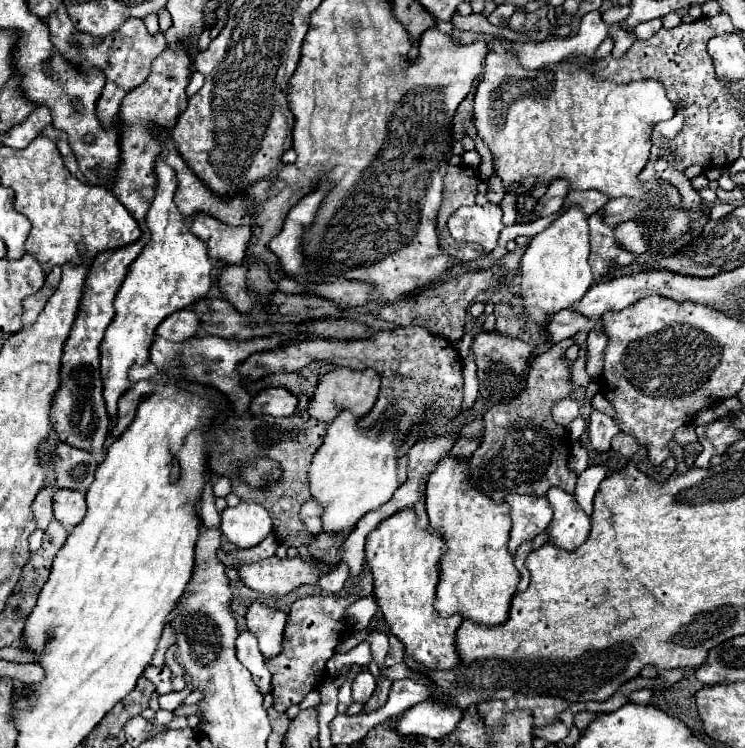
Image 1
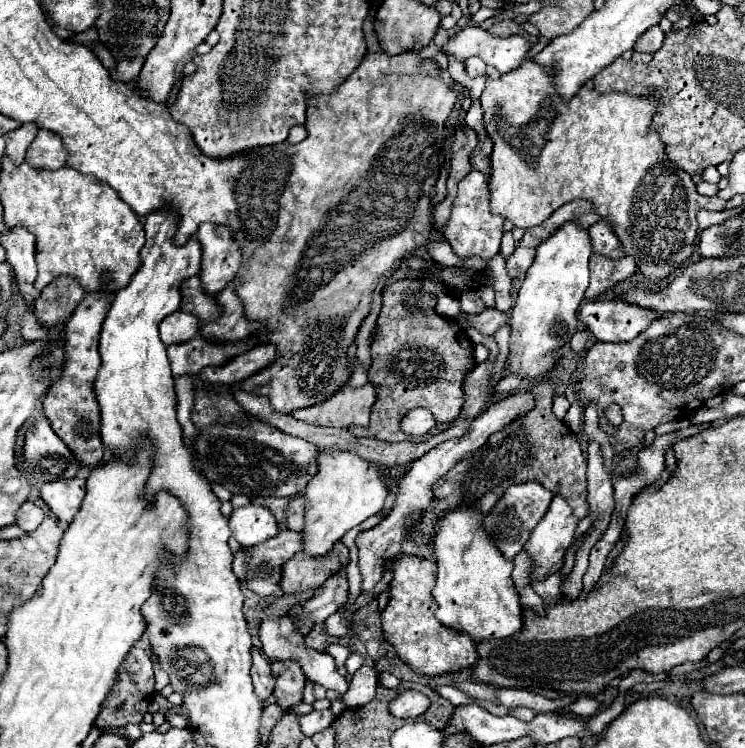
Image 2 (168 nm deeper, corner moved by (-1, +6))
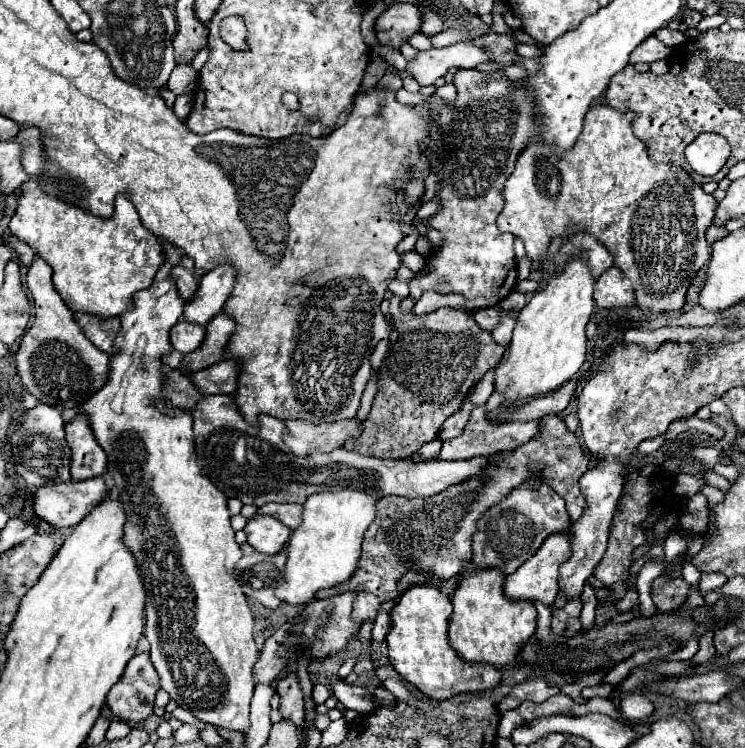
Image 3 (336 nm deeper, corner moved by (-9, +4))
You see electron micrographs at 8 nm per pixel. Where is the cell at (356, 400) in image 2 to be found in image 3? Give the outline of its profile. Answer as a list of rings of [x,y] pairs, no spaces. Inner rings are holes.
[[[354,418],[320,426],[302,420],[284,420],[284,426],[284,442],[298,458],[312,454],[314,450],[330,452],[332,448],[340,448],[348,438],[356,438],[362,432],[362,424],[358,424]]]

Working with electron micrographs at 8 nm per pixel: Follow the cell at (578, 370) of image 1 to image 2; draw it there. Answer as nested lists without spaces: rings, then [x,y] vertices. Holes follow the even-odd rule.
[[[554,396],[554,406],[552,406],[552,410],[554,410],[554,414],[556,414],[558,420],[564,420],[568,408],[570,408],[570,402],[568,402],[566,396]]]

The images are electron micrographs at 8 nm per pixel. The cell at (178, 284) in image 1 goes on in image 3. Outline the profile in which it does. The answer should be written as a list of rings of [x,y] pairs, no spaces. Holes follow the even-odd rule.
[[[166,244],[166,262],[162,264],[162,268],[158,270],[152,286],[148,290],[140,290],[136,296],[134,296],[134,310],[130,312],[124,312],[122,314],[122,330],[120,334],[116,336],[116,348],[118,352],[114,356],[110,356],[110,374],[108,374],[108,382],[104,384],[104,388],[94,394],[88,402],[82,404],[82,414],[88,416],[88,422],[90,422],[90,428],[94,432],[94,438],[98,440],[98,444],[102,446],[102,450],[106,452],[108,456],[108,472],[112,474],[114,482],[116,482],[116,496],[120,498],[122,506],[124,506],[124,512],[126,512],[126,524],[124,524],[124,536],[122,536],[122,542],[128,546],[128,550],[134,554],[134,560],[136,560],[136,566],[138,566],[138,572],[140,572],[140,578],[142,578],[142,584],[144,584],[144,590],[146,590],[146,624],[144,624],[144,636],[148,638],[150,642],[150,658],[152,658],[152,664],[160,676],[160,686],[170,694],[170,698],[184,710],[188,710],[190,714],[194,714],[198,720],[204,720],[204,722],[210,722],[218,728],[226,728],[226,730],[238,730],[238,732],[246,732],[248,726],[250,726],[250,700],[252,700],[252,694],[254,694],[254,680],[252,680],[252,668],[254,668],[254,662],[258,660],[260,652],[254,644],[254,636],[252,636],[252,628],[254,628],[254,616],[248,608],[248,602],[246,602],[246,596],[240,588],[240,584],[234,580],[232,576],[232,570],[236,566],[236,562],[242,558],[242,550],[240,546],[234,542],[234,530],[230,526],[230,512],[228,512],[228,506],[226,506],[226,496],[200,472],[200,466],[196,462],[196,452],[194,452],[194,434],[192,434],[192,418],[188,412],[184,410],[176,410],[176,416],[166,416],[162,412],[158,412],[154,408],[154,400],[158,398],[164,398],[162,396],[162,382],[164,382],[164,376],[162,376],[162,354],[170,352],[170,330],[172,326],[182,318],[182,310],[184,310],[184,302],[178,298],[178,292],[176,292],[176,286],[170,278],[170,270],[178,264],[178,260],[182,258],[182,252],[174,246],[168,246]]]

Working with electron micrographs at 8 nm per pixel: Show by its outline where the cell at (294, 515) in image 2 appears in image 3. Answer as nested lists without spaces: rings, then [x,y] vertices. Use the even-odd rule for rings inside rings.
[[[266,504],[266,506],[260,506],[256,514],[274,516],[282,520],[290,530],[294,530],[302,520],[302,504]]]

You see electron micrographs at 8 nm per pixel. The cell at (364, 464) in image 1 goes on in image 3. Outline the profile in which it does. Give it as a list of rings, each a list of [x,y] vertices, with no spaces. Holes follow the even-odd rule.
[[[338,490],[312,494],[304,502],[302,522],[292,532],[286,546],[288,558],[284,566],[284,584],[276,588],[276,598],[298,606],[316,600],[316,592],[332,588],[354,576],[362,554],[362,538],[376,516],[376,500],[362,490]]]

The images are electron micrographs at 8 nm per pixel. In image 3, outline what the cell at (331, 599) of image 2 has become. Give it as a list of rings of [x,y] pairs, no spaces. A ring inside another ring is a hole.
[[[296,620],[284,624],[280,630],[276,630],[276,632],[266,640],[266,644],[264,644],[262,652],[260,652],[260,658],[262,658],[262,660],[258,658],[258,662],[254,664],[254,684],[258,684],[258,682],[272,684],[272,682],[278,678],[278,674],[284,670],[284,664],[286,664],[286,662],[280,662],[280,658],[276,656],[276,648],[278,648],[278,642],[282,642],[284,634],[290,630],[290,626],[292,626],[294,622],[296,622]]]

